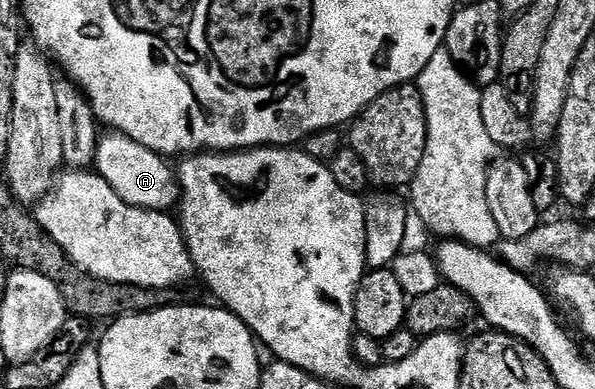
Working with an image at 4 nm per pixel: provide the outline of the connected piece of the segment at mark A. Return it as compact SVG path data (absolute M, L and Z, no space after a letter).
M103 134L94 148L93 166L96 174L108 181L108 185L116 189L116 193L125 203L149 211L169 212L179 202L178 177L175 168L166 163L169 162L163 156L132 141L127 135Z

